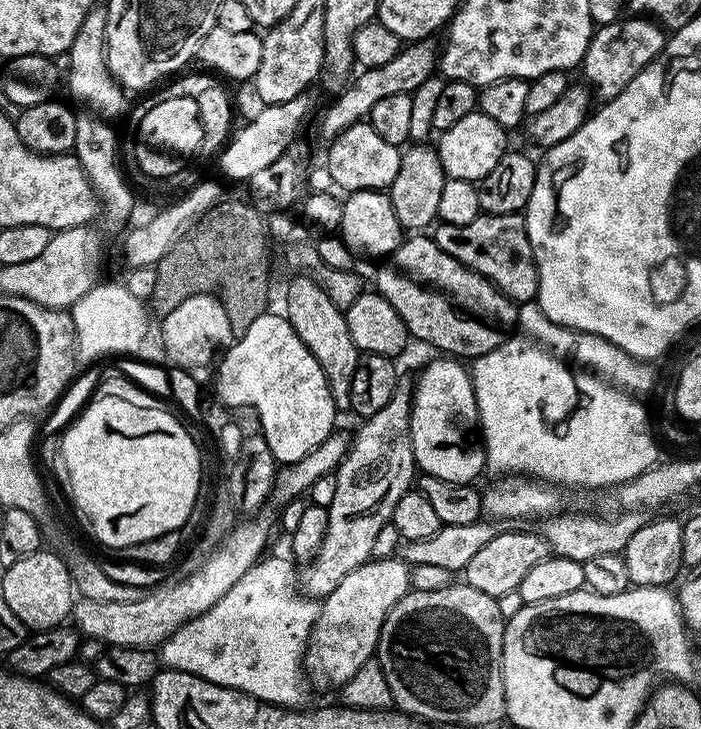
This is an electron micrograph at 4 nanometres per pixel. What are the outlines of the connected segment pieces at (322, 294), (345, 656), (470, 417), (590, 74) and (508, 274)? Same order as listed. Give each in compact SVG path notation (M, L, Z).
M300 274L288 284L288 297L284 300L283 315L287 316L290 326L294 326L294 334L302 338L306 350L318 358L318 366L322 366L322 374L326 374L326 382L330 386L330 394L334 398L337 409L350 409L350 381L354 378L354 370L362 355L354 346L354 338L350 338L350 326L346 326L344 312L330 302L330 296L318 286L318 282L307 275Z
M399 558L387 560L369 560L358 566L358 570L350 570L329 596L323 597L316 625L308 639L308 650L304 654L304 668L313 681L320 684L339 686L346 683L365 662L373 659L376 654L376 644L380 640L380 631L388 611L412 588L412 574L409 565Z
M436 358L424 368L420 381L415 381L412 394L412 413L410 422L410 438L412 449L416 459L417 469L425 476L434 478L446 478L446 482L458 482L459 484L473 483L476 475L486 468L484 459L484 446L478 435L480 415L478 414L478 402L474 398L474 386L472 385L472 374L467 367L464 368L459 359Z
M631 15L629 18L599 25L593 31L592 41L588 44L582 65L582 71L585 78L589 80L587 83L591 91L597 97L600 95L601 101L614 99L622 90L626 90L626 86L630 86L630 82L634 82L634 78L638 78L638 74L647 64L658 58L665 43L665 29L652 18Z
M482 214L466 226L437 223L434 228L434 239L437 246L446 250L446 254L450 254L450 258L458 258L462 266L485 276L502 295L510 297L517 305L536 300L538 270L523 215Z

